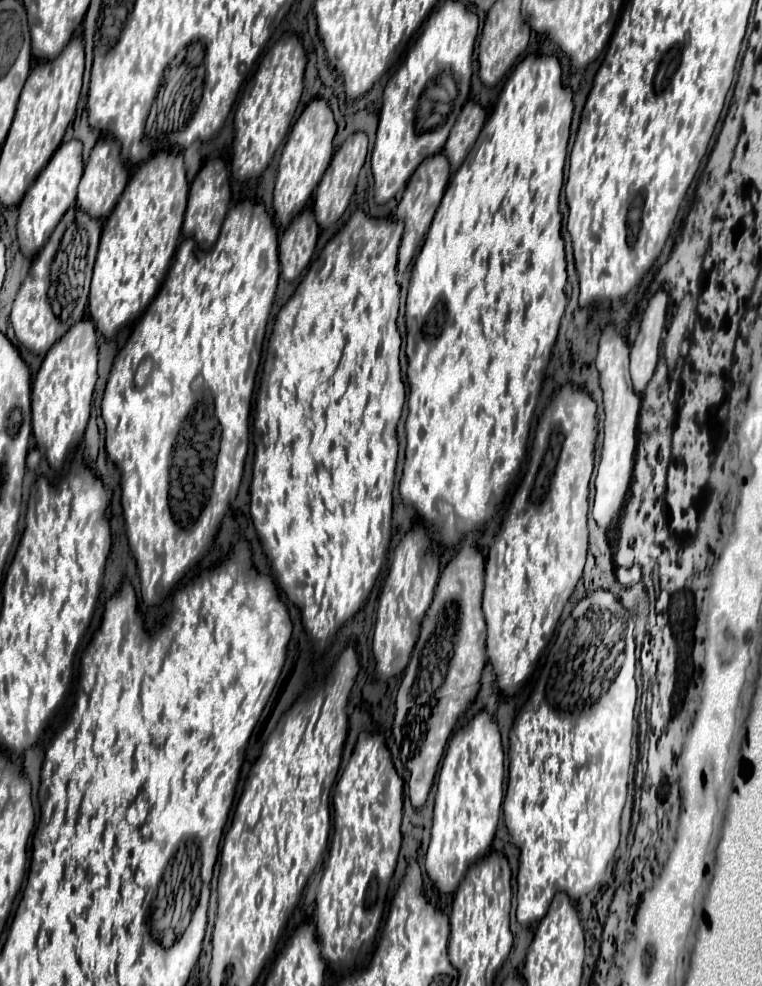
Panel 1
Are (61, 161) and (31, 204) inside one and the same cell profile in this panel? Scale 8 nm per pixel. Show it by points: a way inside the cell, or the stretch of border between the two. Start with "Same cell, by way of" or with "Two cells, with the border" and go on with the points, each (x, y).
Same cell, by way of (42, 182)

